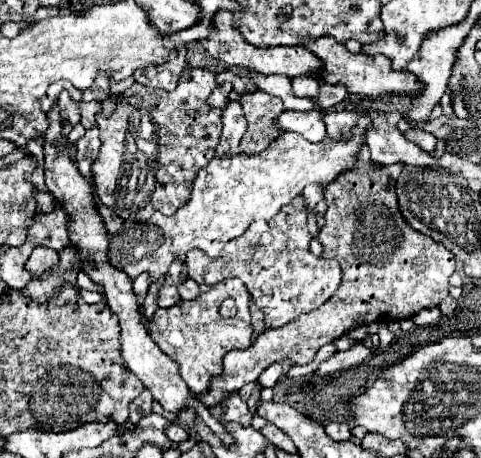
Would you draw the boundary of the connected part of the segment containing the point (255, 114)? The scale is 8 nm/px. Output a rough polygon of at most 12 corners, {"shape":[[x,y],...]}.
{"shape":[[260,90],[242,94],[248,130],[240,152],[260,154],[282,134],[280,98]]}

